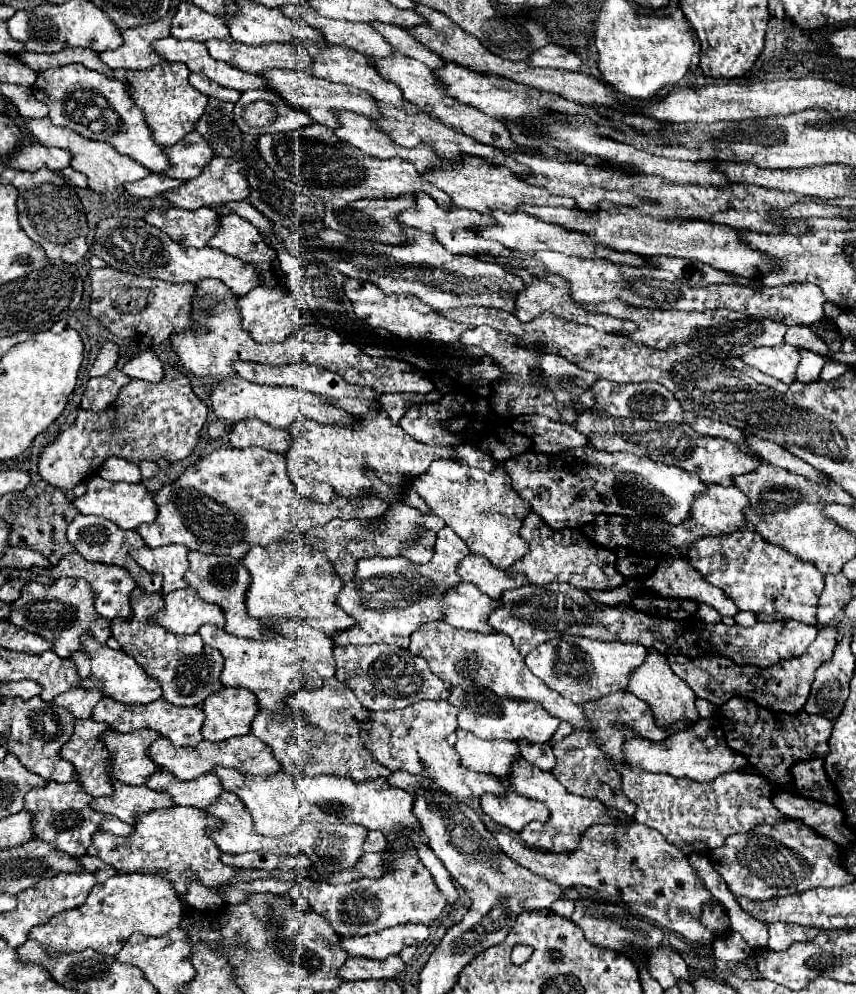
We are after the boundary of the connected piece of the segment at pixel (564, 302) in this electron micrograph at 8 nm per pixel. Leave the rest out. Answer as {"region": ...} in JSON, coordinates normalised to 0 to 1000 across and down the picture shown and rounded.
{"region":[[[592,271],[595,275],[604,277],[611,281],[611,287],[613,291],[602,295],[602,319],[609,321],[609,323],[618,323],[618,321],[625,321],[627,317],[632,317],[634,313],[644,313],[648,315],[651,319],[660,321],[660,323],[672,323],[672,325],[681,325],[681,327],[690,327],[700,333],[709,333],[709,335],[716,335],[716,333],[723,333],[723,331],[732,331],[732,333],[742,333],[742,327],[735,325],[735,323],[725,323],[725,321],[718,321],[714,317],[700,317],[700,315],[688,315],[683,313],[674,303],[667,301],[665,297],[665,287],[660,281],[655,281],[653,277],[639,277],[639,279],[625,279],[625,277],[618,277],[613,271]]]}

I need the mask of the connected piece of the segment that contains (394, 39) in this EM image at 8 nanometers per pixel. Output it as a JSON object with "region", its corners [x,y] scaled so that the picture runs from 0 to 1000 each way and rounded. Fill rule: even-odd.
{"region":[[[431,23],[438,31],[445,31],[445,35],[450,35],[450,39],[454,39],[454,43],[459,43],[459,49],[468,51],[475,57],[482,57],[492,63],[496,63],[499,67],[508,69],[515,65],[515,57],[508,55],[506,51],[501,51],[496,45],[492,45],[489,41],[485,41],[480,35],[475,35],[468,27],[459,27],[457,23]]]}

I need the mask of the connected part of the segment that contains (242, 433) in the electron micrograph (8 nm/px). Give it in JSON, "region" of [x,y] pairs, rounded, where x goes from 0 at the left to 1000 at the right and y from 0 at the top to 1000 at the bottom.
{"region":[[[300,422],[279,424],[272,428],[272,432],[268,436],[268,446],[277,452],[307,450],[314,454],[335,456],[340,450],[340,444],[342,444],[342,440],[338,438],[338,432],[321,432]]]}

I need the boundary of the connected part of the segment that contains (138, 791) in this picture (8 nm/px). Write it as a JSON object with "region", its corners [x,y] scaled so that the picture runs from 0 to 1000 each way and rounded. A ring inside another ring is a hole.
{"region":[[[132,786],[130,802],[109,804],[106,812],[116,818],[127,818],[139,822],[144,828],[155,828],[160,818],[172,818],[179,814],[202,812],[197,800],[188,796],[176,796],[169,790],[146,790],[141,786]]]}

